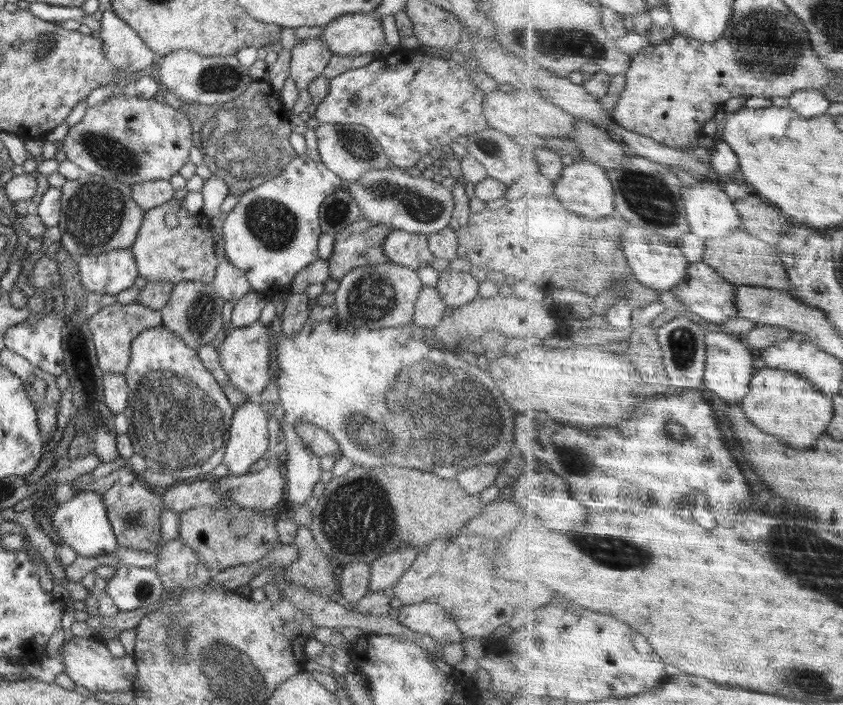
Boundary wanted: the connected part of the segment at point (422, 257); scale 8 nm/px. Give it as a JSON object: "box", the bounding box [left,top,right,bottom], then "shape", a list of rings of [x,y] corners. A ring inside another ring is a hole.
{"box":[382,228,436,270],"shape":[[[395,228],[390,234],[386,234],[382,249],[390,257],[390,262],[415,270],[430,266],[436,260],[428,249],[427,234],[409,233]]]}

